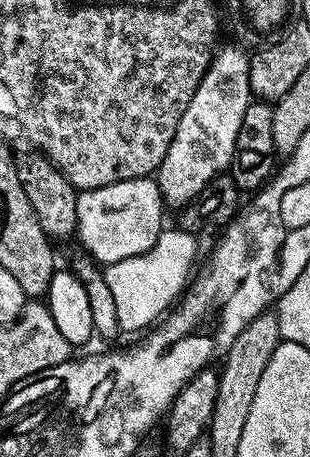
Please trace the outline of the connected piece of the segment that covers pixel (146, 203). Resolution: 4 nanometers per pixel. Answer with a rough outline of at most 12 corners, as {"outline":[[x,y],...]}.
{"outline":[[152,177],[80,191],[75,236],[107,267],[149,253],[166,206]]}

